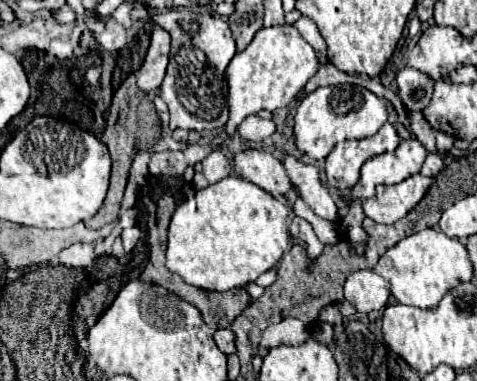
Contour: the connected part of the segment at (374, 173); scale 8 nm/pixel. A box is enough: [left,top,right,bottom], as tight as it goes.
[349,138,427,202]

